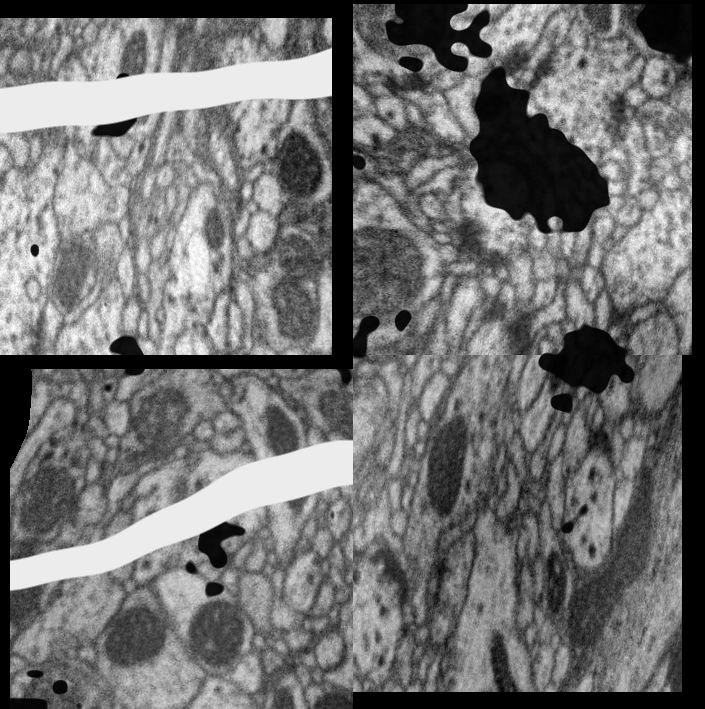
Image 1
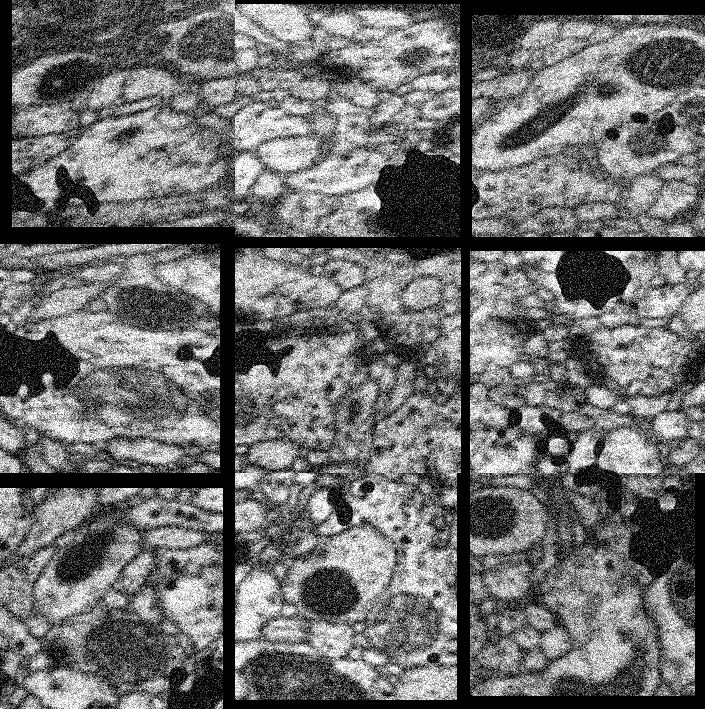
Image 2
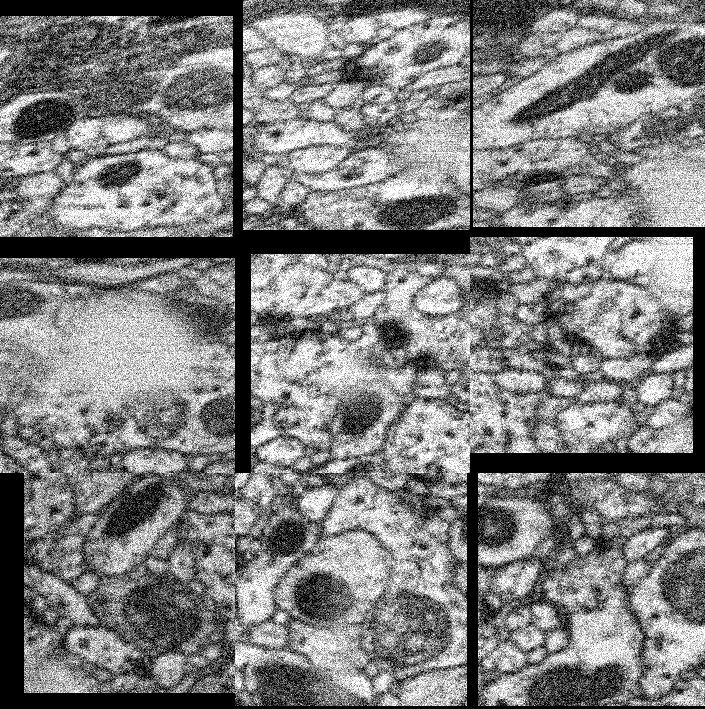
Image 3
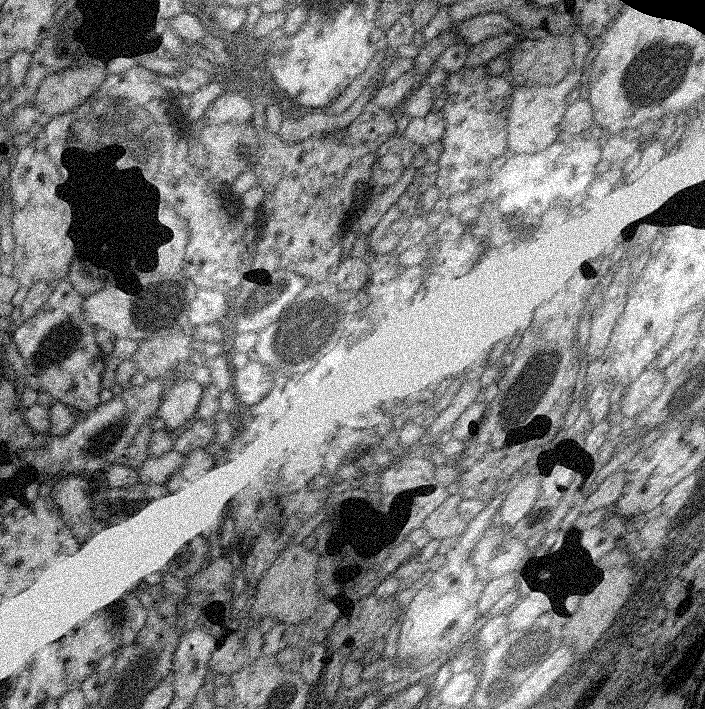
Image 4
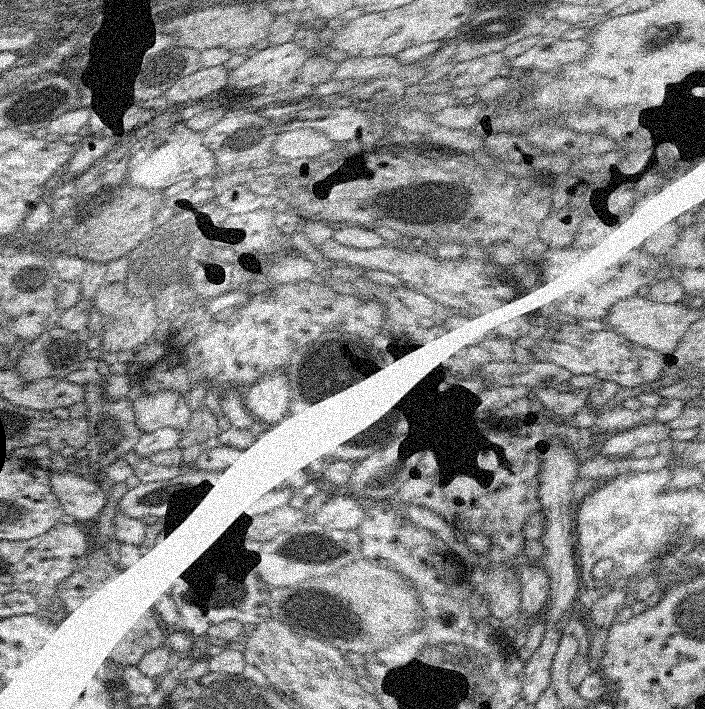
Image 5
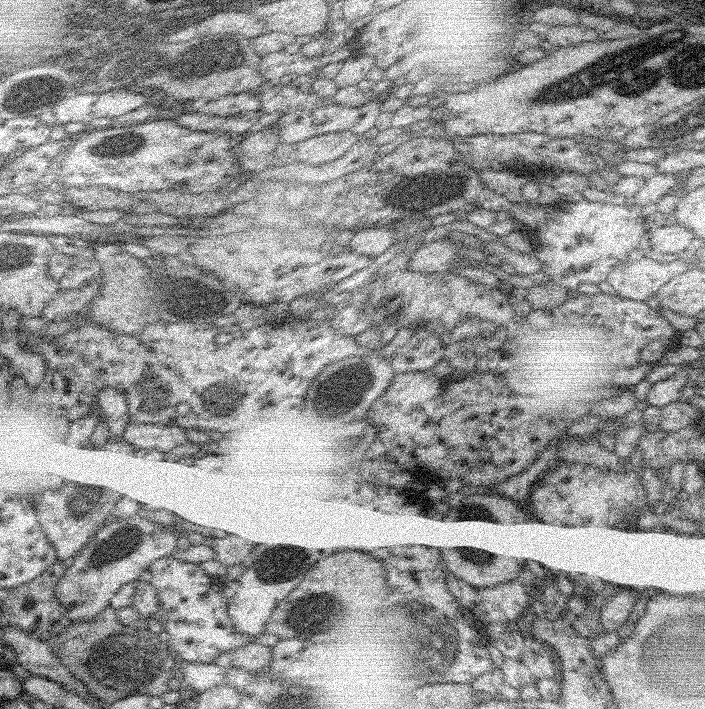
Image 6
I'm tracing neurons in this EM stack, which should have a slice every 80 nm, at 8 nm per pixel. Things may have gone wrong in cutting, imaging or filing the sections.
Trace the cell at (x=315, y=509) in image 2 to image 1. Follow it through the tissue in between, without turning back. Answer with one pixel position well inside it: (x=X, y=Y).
(x=247, y=675)

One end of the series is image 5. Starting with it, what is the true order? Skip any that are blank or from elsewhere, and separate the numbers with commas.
5, 4, 1, 6, 3, 2

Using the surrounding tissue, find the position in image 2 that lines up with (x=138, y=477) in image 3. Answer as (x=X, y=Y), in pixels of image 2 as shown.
(x=103, y=508)

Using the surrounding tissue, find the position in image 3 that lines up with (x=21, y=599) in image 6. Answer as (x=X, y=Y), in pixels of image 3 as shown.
(x=56, y=551)

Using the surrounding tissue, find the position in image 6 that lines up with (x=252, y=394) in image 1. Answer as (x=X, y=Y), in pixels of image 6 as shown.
(x=86, y=581)

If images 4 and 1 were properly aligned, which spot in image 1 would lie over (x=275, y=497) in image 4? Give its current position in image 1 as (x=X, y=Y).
(x=14, y=249)

